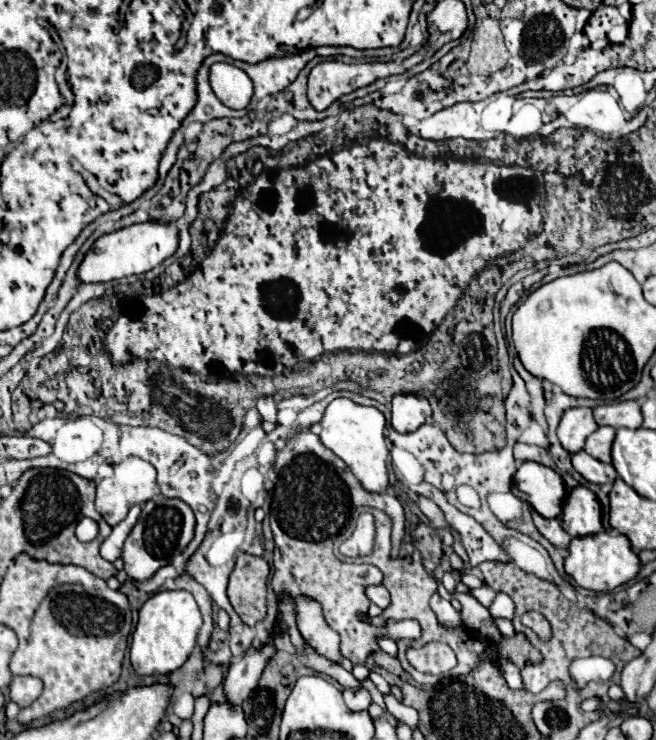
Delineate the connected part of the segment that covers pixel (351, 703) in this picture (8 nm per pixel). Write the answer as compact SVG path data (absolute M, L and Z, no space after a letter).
M344 690L342 694L344 694L346 706L352 712L366 712L368 710L368 706L370 706L370 694L368 694L368 690L358 690L358 692Z

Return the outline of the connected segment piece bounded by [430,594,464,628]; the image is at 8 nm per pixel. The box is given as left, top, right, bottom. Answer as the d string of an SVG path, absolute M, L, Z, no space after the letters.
M434 594L434 596L432 596L430 606L432 606L432 610L436 612L438 622L440 622L444 628L458 628L458 626L464 626L464 620L462 620L460 612L456 612L456 610L452 608L450 600L442 600L440 594Z

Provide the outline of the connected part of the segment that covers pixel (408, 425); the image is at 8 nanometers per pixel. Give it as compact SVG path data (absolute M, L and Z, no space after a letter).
M396 394L392 398L392 420L390 426L400 432L414 432L420 428L428 416L432 416L432 408L424 396L418 394Z

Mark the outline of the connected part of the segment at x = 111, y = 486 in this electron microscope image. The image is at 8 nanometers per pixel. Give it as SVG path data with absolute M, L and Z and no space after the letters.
M130 456L128 460L124 460L122 464L114 466L114 474L110 478L104 478L98 484L96 490L96 510L102 514L102 518L110 524L116 526L118 522L122 522L128 514L128 510L136 504L144 504L150 498L154 498L158 494L158 484L156 484L156 470L150 462Z

